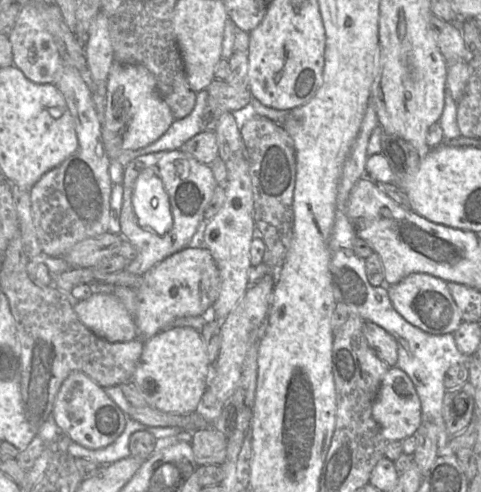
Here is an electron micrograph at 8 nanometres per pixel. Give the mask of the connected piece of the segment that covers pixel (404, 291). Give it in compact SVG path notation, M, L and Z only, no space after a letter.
M412 273L400 282L387 287L388 296L395 310L409 323L430 334L453 334L463 322L448 289L447 282L426 273Z

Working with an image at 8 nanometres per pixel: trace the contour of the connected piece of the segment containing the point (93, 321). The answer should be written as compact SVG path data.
M92 293L87 299L74 301L73 309L87 328L109 342L128 342L138 337L133 315L113 294Z

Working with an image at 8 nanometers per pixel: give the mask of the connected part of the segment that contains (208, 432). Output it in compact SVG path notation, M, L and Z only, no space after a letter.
M211 427L193 431L191 446L198 466L221 465L225 461L227 454L225 437Z

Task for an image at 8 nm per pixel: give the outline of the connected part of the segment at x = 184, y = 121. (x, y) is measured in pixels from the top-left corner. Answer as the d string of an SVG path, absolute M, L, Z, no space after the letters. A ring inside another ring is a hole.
M204 89L195 93L195 106L187 116L181 119L174 119L166 132L156 141L136 150L126 150L115 161L125 167L131 160L138 156L153 152L180 149L187 140L199 134L202 131L201 119L206 106L208 92Z

